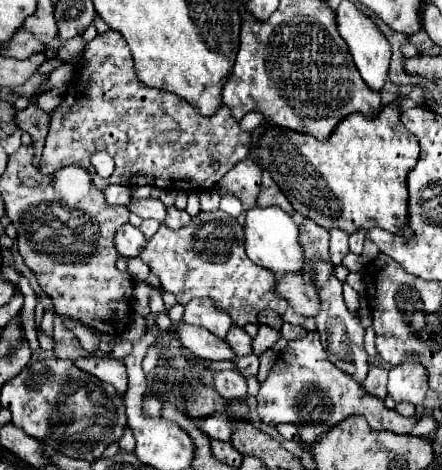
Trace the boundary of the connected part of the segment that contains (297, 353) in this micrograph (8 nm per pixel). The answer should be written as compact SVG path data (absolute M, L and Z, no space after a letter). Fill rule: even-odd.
M309 332L301 340L293 340L277 358L261 390L257 394L257 412L259 418L277 426L281 422L291 422L299 426L299 434L307 444L313 444L317 436L325 434L331 426L339 424L351 414L363 414L371 428L375 430L393 430L397 434L407 434L419 422L419 416L401 416L397 410L391 410L383 404L381 398L369 394L363 384L359 384L347 372L339 372L335 364L329 362L325 348L319 342L319 332ZM301 424L323 424L323 430L303 430Z

